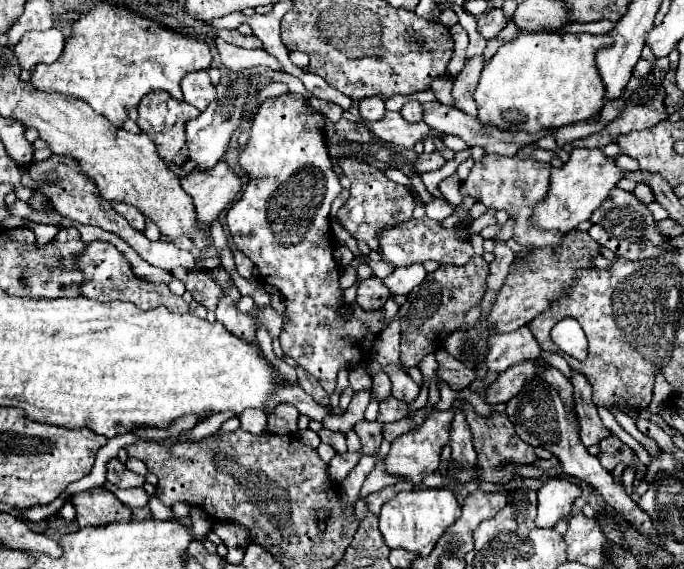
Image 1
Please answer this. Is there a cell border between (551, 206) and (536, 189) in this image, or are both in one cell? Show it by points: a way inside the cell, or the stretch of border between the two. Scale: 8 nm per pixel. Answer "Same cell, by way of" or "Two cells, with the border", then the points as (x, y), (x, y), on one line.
Two cells, with the border (551, 168), (548, 194), (542, 202), (539, 202), (533, 208), (531, 222), (539, 228), (558, 230), (565, 234)

